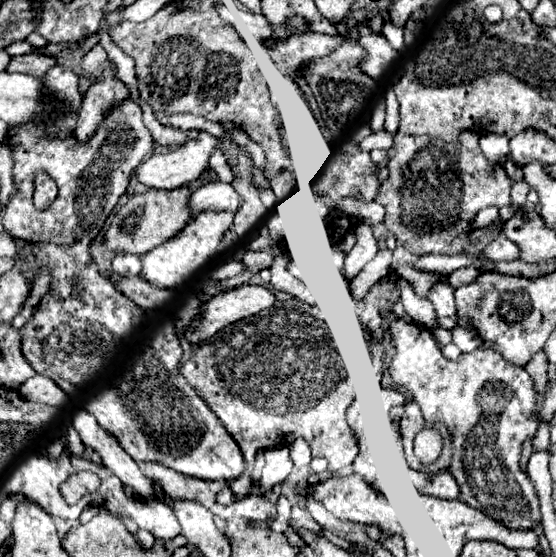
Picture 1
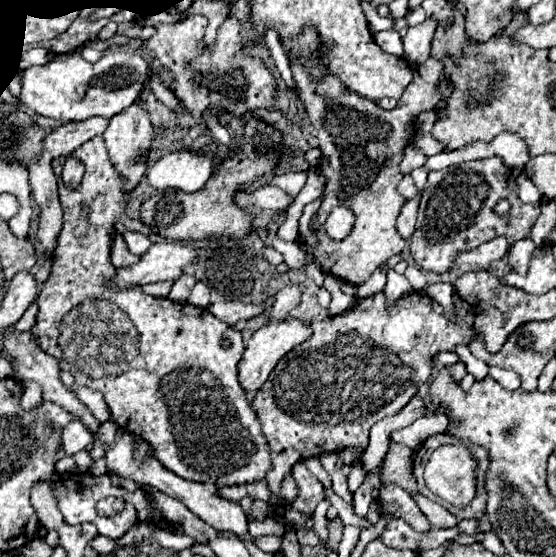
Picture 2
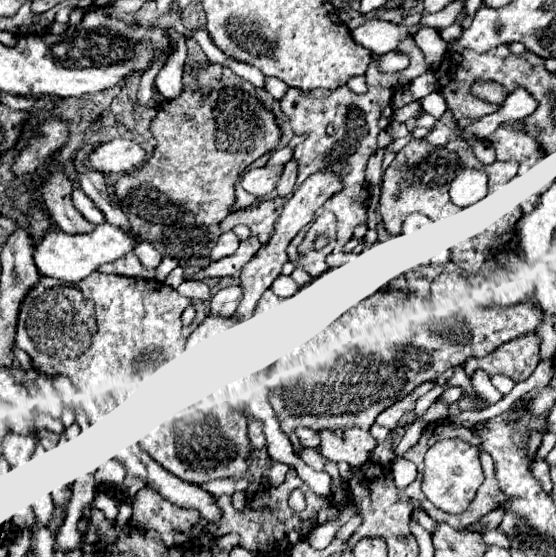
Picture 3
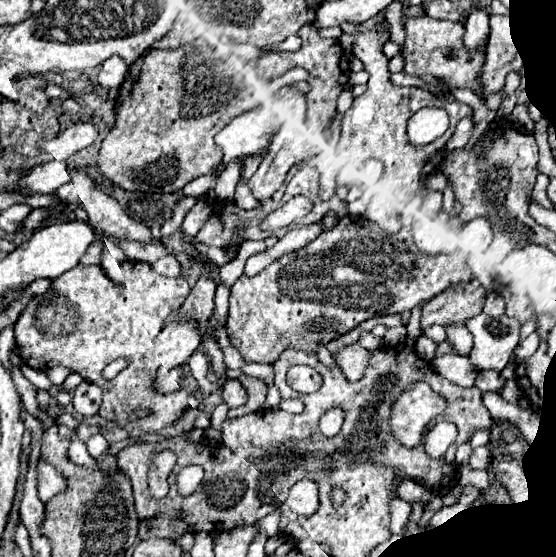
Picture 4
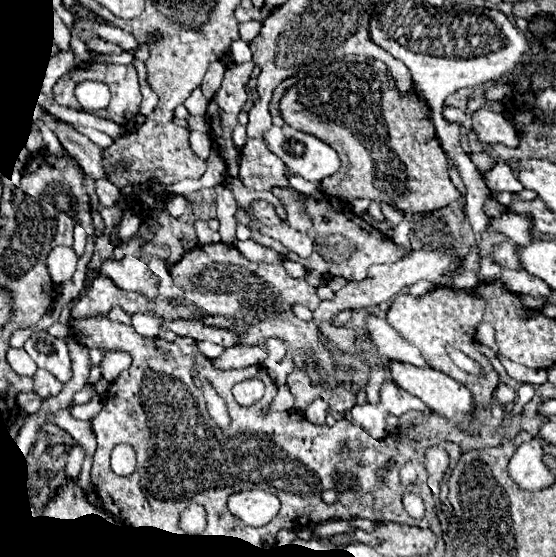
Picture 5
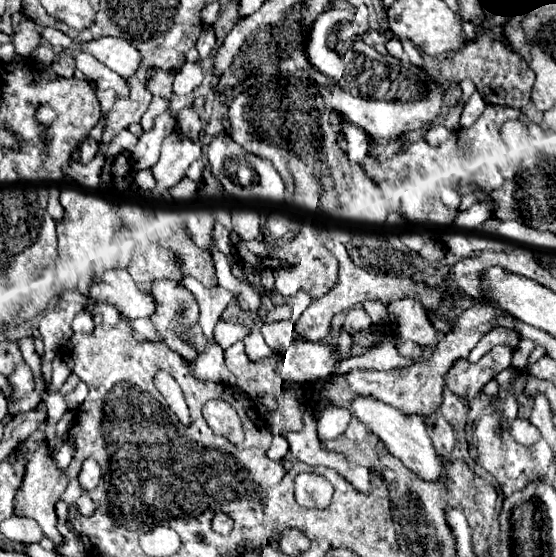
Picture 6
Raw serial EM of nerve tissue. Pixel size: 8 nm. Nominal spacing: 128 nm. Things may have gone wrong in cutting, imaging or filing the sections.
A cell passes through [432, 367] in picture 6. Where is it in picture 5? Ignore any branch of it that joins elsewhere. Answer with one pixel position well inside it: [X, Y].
[387, 343]

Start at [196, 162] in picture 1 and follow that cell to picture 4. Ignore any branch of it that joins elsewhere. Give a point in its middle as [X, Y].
[42, 180]

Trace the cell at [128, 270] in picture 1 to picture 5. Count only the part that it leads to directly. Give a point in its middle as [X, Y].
[499, 179]

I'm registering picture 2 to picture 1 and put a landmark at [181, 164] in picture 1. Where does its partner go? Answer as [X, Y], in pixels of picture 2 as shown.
[204, 164]

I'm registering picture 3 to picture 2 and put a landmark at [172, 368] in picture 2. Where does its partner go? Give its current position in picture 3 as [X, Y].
[135, 344]

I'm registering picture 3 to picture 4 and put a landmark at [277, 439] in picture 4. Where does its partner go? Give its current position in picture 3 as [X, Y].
[320, 493]

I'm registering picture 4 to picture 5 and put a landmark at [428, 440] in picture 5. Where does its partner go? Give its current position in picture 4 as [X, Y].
[162, 438]

